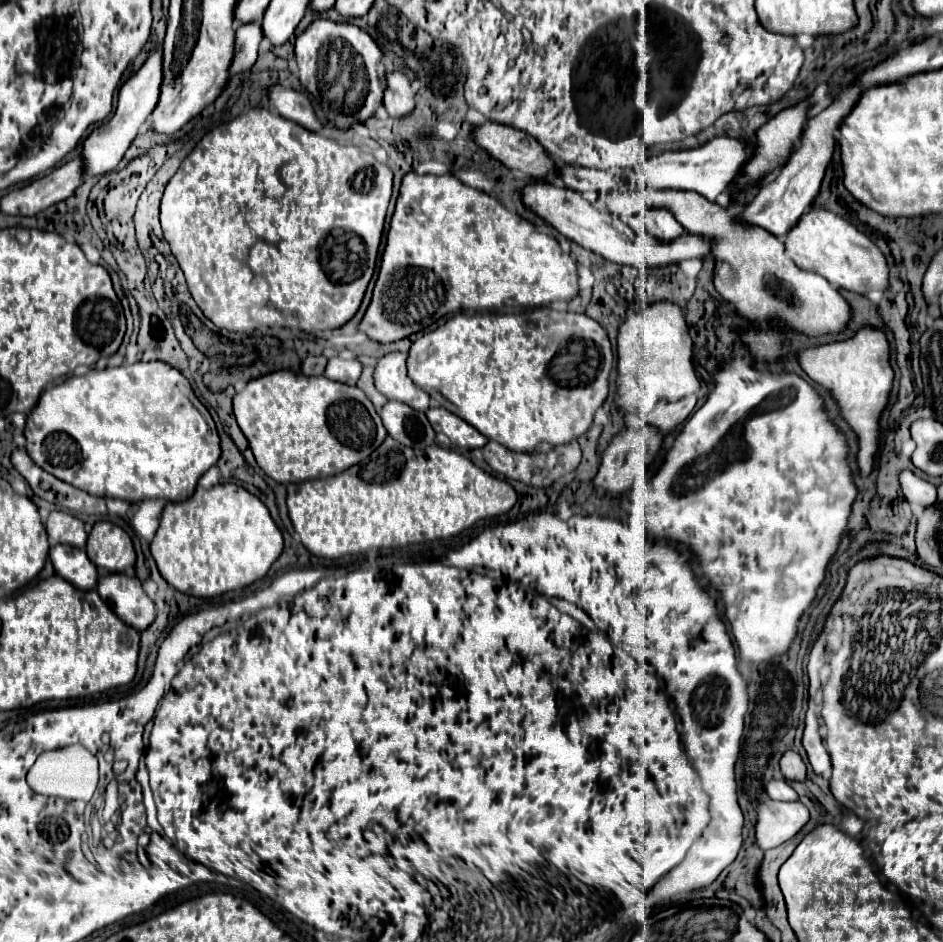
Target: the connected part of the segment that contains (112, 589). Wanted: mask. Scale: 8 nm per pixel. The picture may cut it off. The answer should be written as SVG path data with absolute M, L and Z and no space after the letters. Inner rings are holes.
M106 574L98 580L96 590L128 626L142 632L152 624L154 604L142 590L138 578L128 578L126 574Z

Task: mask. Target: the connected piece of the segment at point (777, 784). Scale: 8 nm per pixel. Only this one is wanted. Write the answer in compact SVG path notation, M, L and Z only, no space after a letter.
M770 780L766 784L766 792L774 800L798 800L798 794L786 780Z

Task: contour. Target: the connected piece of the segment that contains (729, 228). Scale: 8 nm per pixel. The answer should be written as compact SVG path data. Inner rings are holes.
M642 190L636 194L610 192L604 196L604 202L610 212L620 216L636 212L640 206L668 208L684 226L684 230L712 238L712 256L726 262L736 278L732 286L726 286L719 279L714 279L715 289L750 322L768 322L778 318L790 328L814 336L840 332L846 328L850 320L850 306L822 276L796 268L796 264L786 256L784 242L780 238L772 236L766 230L740 222L732 212L720 208L714 202L708 202L700 194L680 190Z

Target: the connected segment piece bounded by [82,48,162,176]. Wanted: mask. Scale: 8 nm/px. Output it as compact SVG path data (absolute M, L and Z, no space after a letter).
M160 48L154 50L148 60L142 64L142 68L130 76L118 92L118 106L114 116L100 124L86 140L84 140L84 150L82 150L82 158L84 158L84 172L88 176L98 176L98 174L106 174L110 170L114 170L118 166L118 162L122 160L122 156L126 154L128 146L132 144L132 140L136 138L140 126L148 120L148 116L152 114L152 110L156 108L156 102L160 98L160 82L162 82L162 54Z

